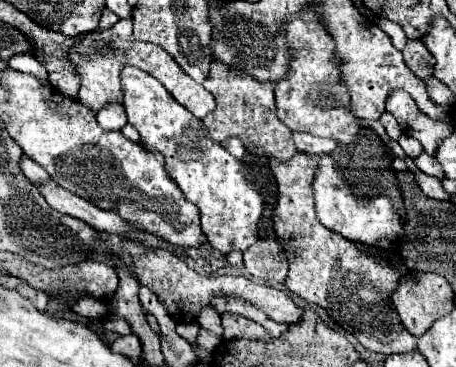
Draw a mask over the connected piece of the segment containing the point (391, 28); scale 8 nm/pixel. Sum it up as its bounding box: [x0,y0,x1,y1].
[377,19,407,49]

